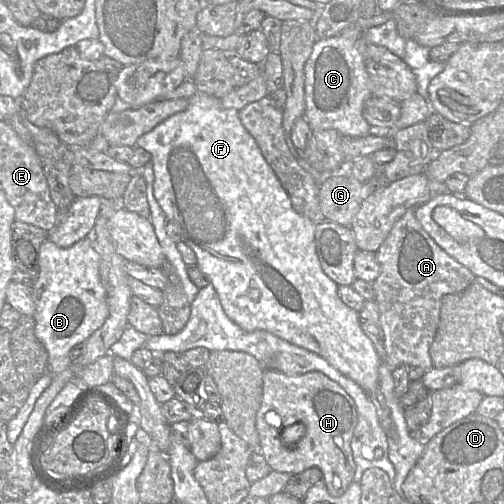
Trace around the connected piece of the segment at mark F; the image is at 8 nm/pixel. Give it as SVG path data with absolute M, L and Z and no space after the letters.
M197 92L189 99L186 110L170 116L150 132L139 137L136 141L136 147L143 148L151 153L155 175L154 196L168 221L174 222L179 227L182 241L194 251L197 257L196 266L209 277L227 317L246 332L265 330L294 345L316 353L340 373L356 382L367 394L377 392L379 388L378 370L382 360L379 358L372 341L361 328L359 312L343 303L337 293L338 285L324 273L315 247L316 225L293 208L287 192L263 157L256 140L242 124L239 110L224 108L220 99Z

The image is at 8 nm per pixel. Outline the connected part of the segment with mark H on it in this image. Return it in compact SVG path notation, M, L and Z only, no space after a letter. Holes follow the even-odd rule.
M272 369L262 370L262 400L256 414L256 429L259 436L259 451L270 468L276 472L297 474L317 467L323 473L323 481L329 494L341 496L353 481L356 464L351 449L351 439L357 425L358 416L354 400L335 381L317 371L288 376ZM296 423L305 426L305 432L298 442L286 446L281 440L282 431Z

